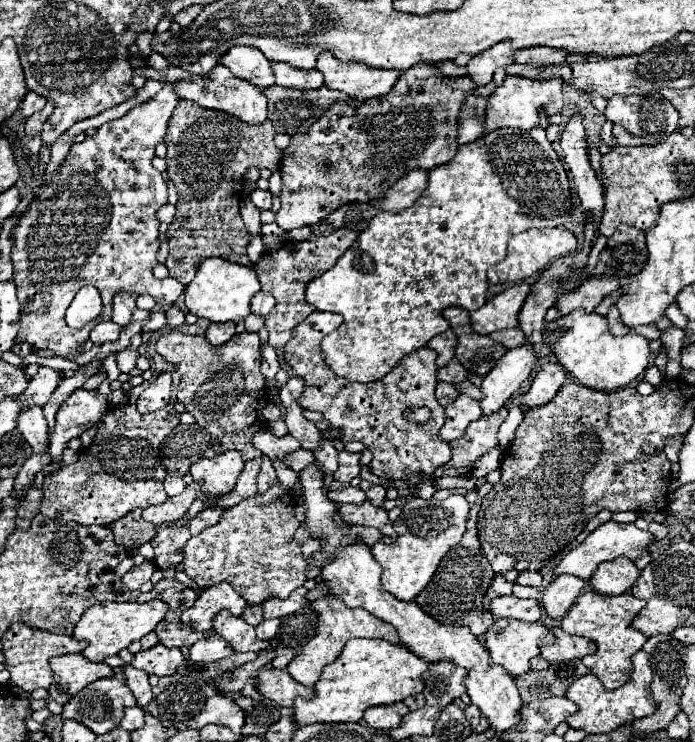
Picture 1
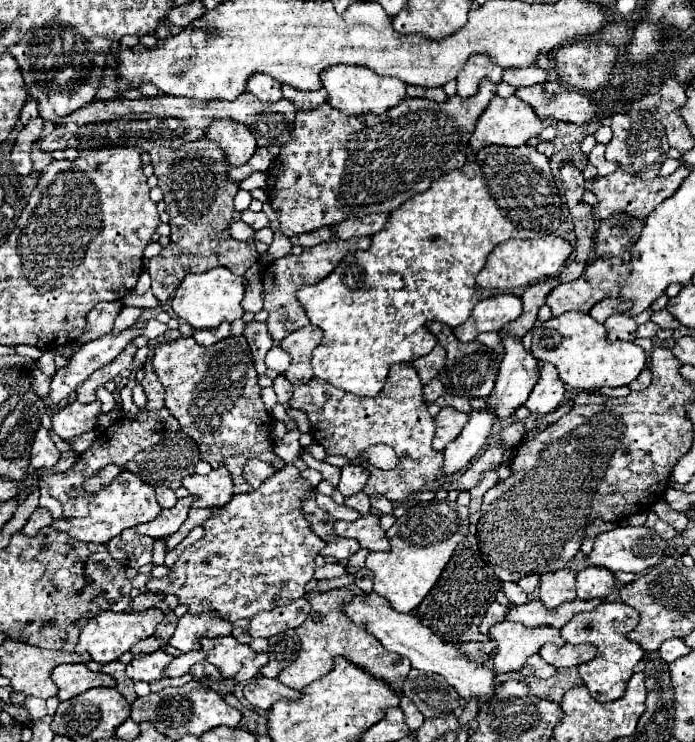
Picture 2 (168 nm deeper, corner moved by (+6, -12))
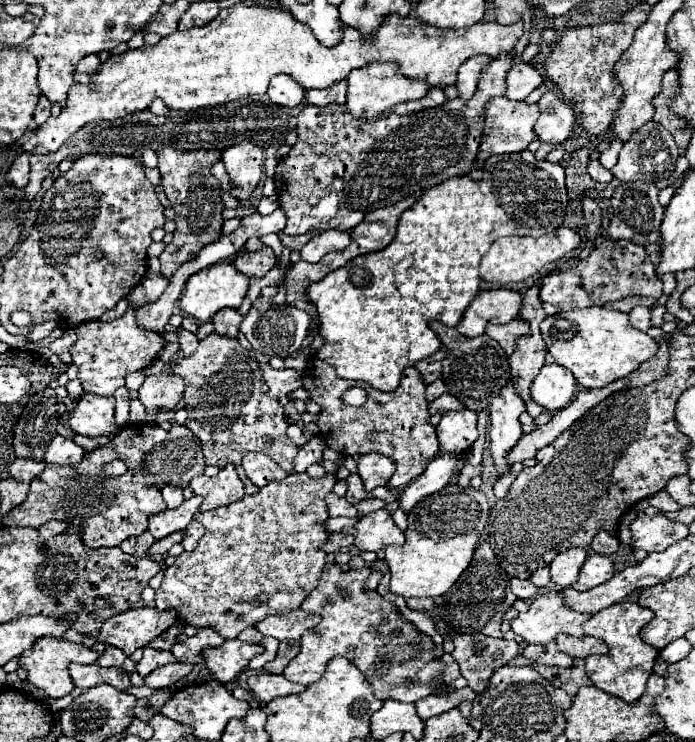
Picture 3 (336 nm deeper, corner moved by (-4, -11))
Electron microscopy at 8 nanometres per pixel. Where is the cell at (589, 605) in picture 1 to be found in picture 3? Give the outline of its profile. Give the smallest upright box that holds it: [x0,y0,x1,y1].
[583,601,659,703]

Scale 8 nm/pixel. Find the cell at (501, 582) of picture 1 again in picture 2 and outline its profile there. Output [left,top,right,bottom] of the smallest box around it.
[481,602,507,634]

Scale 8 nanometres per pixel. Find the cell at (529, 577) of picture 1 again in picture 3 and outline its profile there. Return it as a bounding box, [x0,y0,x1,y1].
[531,567,551,589]

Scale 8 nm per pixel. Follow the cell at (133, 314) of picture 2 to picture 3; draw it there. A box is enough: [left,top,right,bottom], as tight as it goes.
[143,273,167,305]

